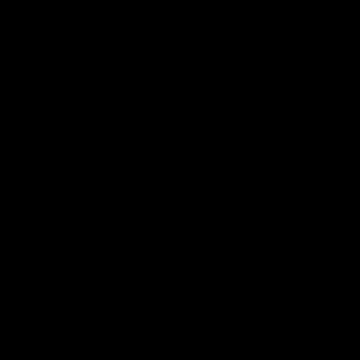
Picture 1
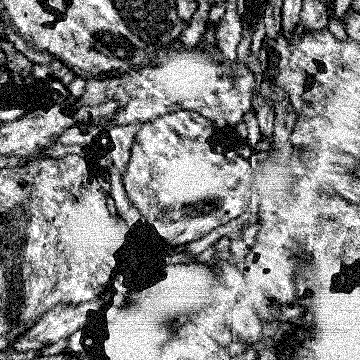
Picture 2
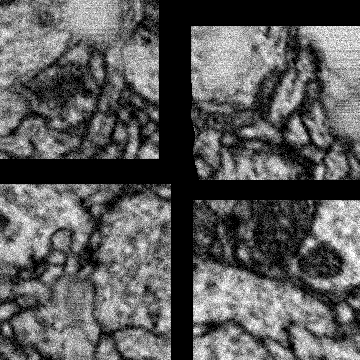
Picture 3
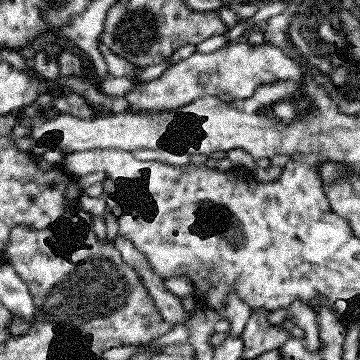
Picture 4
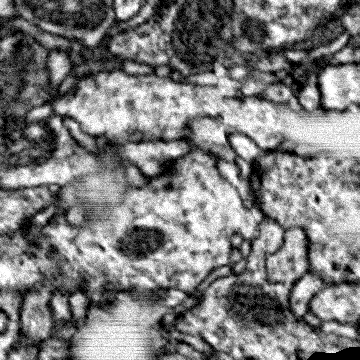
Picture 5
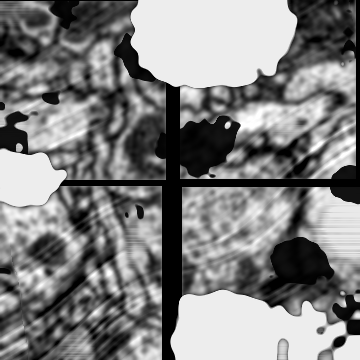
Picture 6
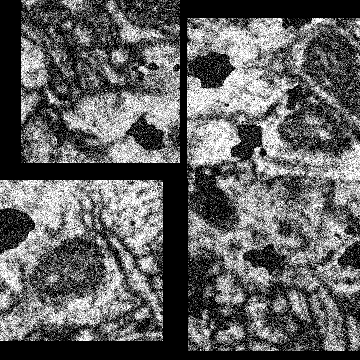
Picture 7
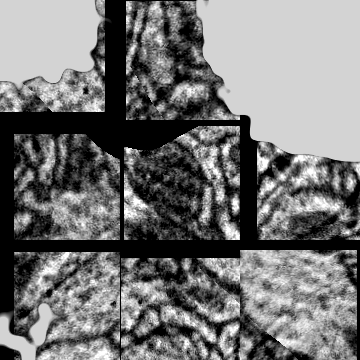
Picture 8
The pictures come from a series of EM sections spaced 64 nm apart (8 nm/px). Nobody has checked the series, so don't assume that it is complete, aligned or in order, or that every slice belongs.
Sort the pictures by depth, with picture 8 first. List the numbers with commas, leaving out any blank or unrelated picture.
8, 2, 3, 6, 5, 7, 4

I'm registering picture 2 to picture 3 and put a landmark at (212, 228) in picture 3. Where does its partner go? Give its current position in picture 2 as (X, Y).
(219, 26)

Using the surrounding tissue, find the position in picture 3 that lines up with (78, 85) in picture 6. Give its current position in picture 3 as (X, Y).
(130, 21)

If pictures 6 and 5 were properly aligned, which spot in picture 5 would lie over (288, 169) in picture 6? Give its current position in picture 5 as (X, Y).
(258, 172)

